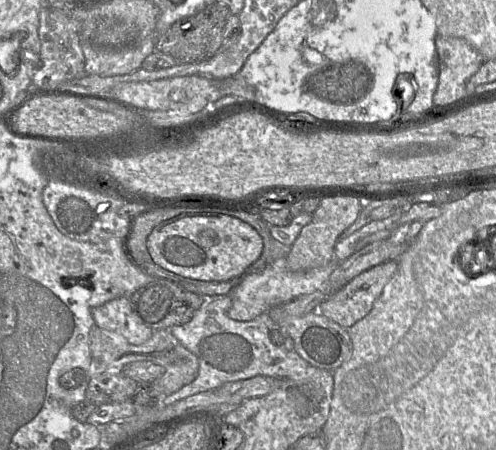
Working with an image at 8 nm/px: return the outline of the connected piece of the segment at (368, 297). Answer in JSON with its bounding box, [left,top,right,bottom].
[318,260,398,328]

